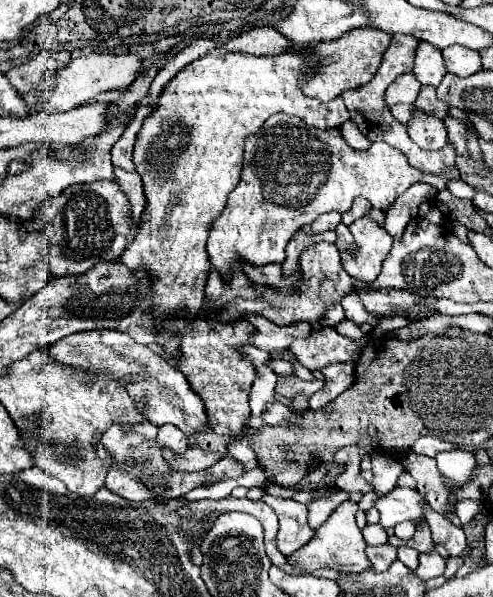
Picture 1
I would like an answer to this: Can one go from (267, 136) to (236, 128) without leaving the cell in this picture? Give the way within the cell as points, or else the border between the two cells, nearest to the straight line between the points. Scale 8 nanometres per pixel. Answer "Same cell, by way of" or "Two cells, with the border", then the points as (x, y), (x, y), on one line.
Two cells, with the border (242, 171), (246, 139), (257, 133), (259, 128), (273, 114), (285, 113), (298, 116), (303, 120)

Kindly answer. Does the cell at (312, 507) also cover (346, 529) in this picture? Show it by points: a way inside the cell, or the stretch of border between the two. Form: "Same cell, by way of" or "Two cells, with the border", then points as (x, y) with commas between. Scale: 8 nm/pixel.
Two cells, with the border (314, 531), (317, 531), (317, 528), (320, 528), (325, 523), (325, 520), (335, 511), (339, 504), (342, 504), (345, 500), (350, 500), (352, 497)

